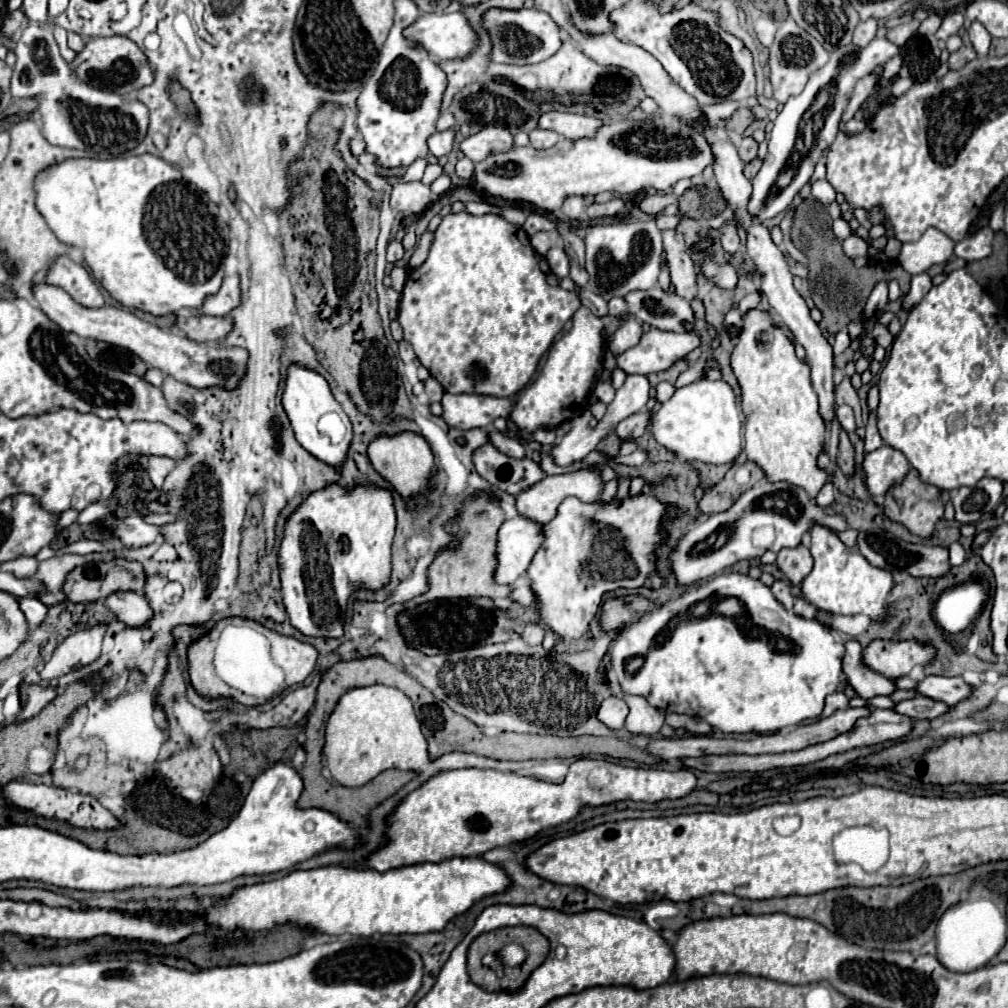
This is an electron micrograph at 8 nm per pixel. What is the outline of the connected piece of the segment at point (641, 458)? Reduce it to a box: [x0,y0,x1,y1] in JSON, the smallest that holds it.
[617,449,649,465]

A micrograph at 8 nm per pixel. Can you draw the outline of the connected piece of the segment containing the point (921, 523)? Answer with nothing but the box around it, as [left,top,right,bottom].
[883,469,945,539]

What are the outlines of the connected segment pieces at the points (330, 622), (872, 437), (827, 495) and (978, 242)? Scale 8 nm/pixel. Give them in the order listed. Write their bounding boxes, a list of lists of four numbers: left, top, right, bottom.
[[279,483,395,637],[865,421,883,453],[817,479,835,507],[955,227,993,261]]

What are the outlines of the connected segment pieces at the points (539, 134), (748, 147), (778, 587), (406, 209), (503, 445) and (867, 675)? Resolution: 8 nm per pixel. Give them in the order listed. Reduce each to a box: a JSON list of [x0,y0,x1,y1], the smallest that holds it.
[[529,129,559,149],[739,137,757,163],[771,579,793,609],[391,181,431,215],[489,429,527,459],[842,641,899,699]]

